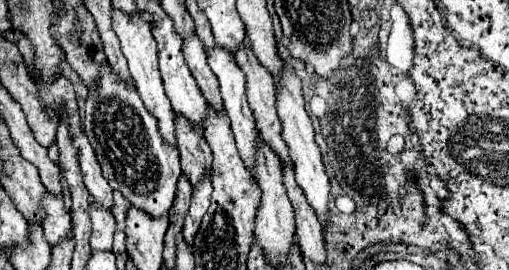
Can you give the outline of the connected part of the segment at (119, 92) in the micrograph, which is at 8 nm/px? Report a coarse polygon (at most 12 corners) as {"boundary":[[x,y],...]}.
{"boundary":[[104,63],[84,133],[112,189],[168,217],[182,175],[138,91]]}

